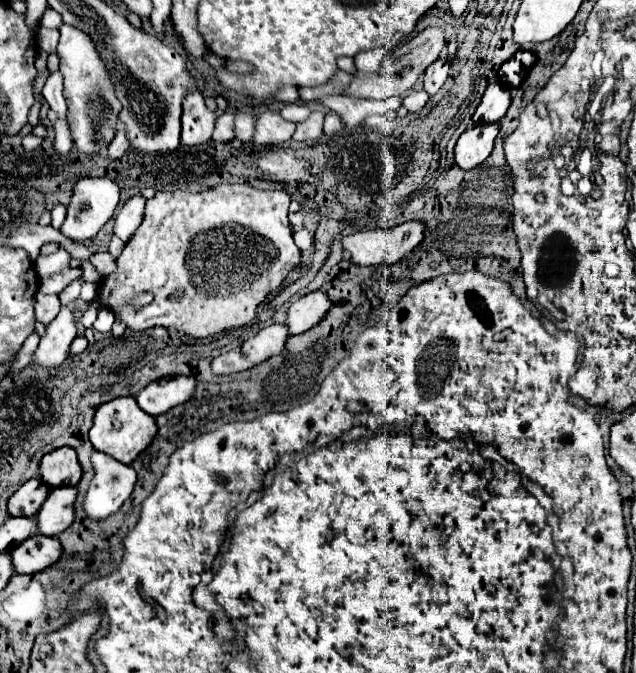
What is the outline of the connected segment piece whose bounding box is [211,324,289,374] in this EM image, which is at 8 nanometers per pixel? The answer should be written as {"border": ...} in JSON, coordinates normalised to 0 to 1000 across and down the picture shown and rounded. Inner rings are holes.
{"border":[[[429,481],[423,487],[414,487],[398,502],[382,508],[376,517],[360,520],[357,526],[347,526],[332,538],[335,556],[366,556],[392,550],[414,535],[439,526],[451,505],[451,487],[445,481]]]}

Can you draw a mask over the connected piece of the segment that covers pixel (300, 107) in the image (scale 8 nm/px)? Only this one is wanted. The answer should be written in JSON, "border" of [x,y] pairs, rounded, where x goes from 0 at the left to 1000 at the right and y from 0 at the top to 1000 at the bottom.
{"border":[[[448,155],[445,160],[442,160],[442,172],[448,175],[448,178],[454,178],[454,181],[464,181],[464,184],[470,184],[470,181],[476,181],[476,178],[483,178],[483,172],[489,169],[489,160],[483,158],[483,155]]]}

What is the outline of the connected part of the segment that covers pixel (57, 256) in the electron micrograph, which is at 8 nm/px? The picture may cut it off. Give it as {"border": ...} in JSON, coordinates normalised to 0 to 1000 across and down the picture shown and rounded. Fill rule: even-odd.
{"border":[[[93,368],[93,374],[86,374],[80,380],[61,380],[55,386],[55,401],[58,401],[61,413],[74,413],[99,398],[108,398],[108,386],[112,386],[112,380],[99,368]]]}

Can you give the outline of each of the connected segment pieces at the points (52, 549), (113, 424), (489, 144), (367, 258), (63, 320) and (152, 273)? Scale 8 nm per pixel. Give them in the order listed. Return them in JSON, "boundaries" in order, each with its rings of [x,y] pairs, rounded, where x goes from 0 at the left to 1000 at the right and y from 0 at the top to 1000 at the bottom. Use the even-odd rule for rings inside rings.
{"boundaries":[[[[52,796],[36,802],[36,808],[30,808],[17,820],[17,835],[27,853],[55,853],[86,838],[93,826],[96,826],[96,808],[90,799]]],[[[203,588],[203,591],[184,591],[175,597],[165,597],[153,606],[146,633],[140,639],[140,654],[149,669],[171,675],[190,689],[206,689],[215,681],[215,675],[237,660],[244,645],[247,645],[247,633],[241,618],[231,618],[225,609],[219,609],[215,597]]],[[[753,184],[731,193],[715,214],[715,241],[728,253],[753,247],[775,223],[775,208],[785,196],[785,184]]],[[[637,330],[621,339],[590,339],[539,354],[542,386],[561,395],[621,392],[665,357],[662,330]]],[[[96,458],[90,473],[74,484],[71,499],[61,508],[61,517],[52,523],[52,541],[68,547],[90,547],[108,529],[108,511],[118,502],[115,464]]],[[[347,273],[347,276],[338,276],[332,282],[322,282],[322,285],[294,285],[294,282],[253,282],[247,285],[237,297],[231,297],[231,306],[228,306],[228,324],[225,324],[225,333],[219,336],[219,342],[206,351],[206,357],[197,363],[190,380],[184,383],[184,401],[171,410],[165,410],[159,416],[159,425],[156,425],[156,449],[171,458],[187,475],[193,475],[200,481],[200,487],[206,490],[231,490],[231,487],[244,487],[244,484],[256,484],[256,487],[275,487],[275,490],[285,490],[303,502],[325,502],[325,499],[338,499],[357,487],[369,487],[369,484],[382,484],[388,478],[398,475],[401,470],[401,461],[404,455],[417,446],[417,440],[439,428],[448,416],[448,410],[454,407],[458,398],[464,398],[470,392],[470,383],[473,383],[473,374],[470,368],[464,366],[461,360],[461,351],[458,351],[458,333],[454,333],[454,303],[458,303],[458,294],[451,285],[445,282],[407,282],[407,279],[398,279],[392,273]],[[225,431],[234,431],[241,434],[241,449],[234,455],[228,455],[225,461],[219,464],[209,464],[203,461],[200,455],[193,455],[193,446],[190,443],[200,443],[203,437],[212,437],[212,434],[225,434]]]]}

